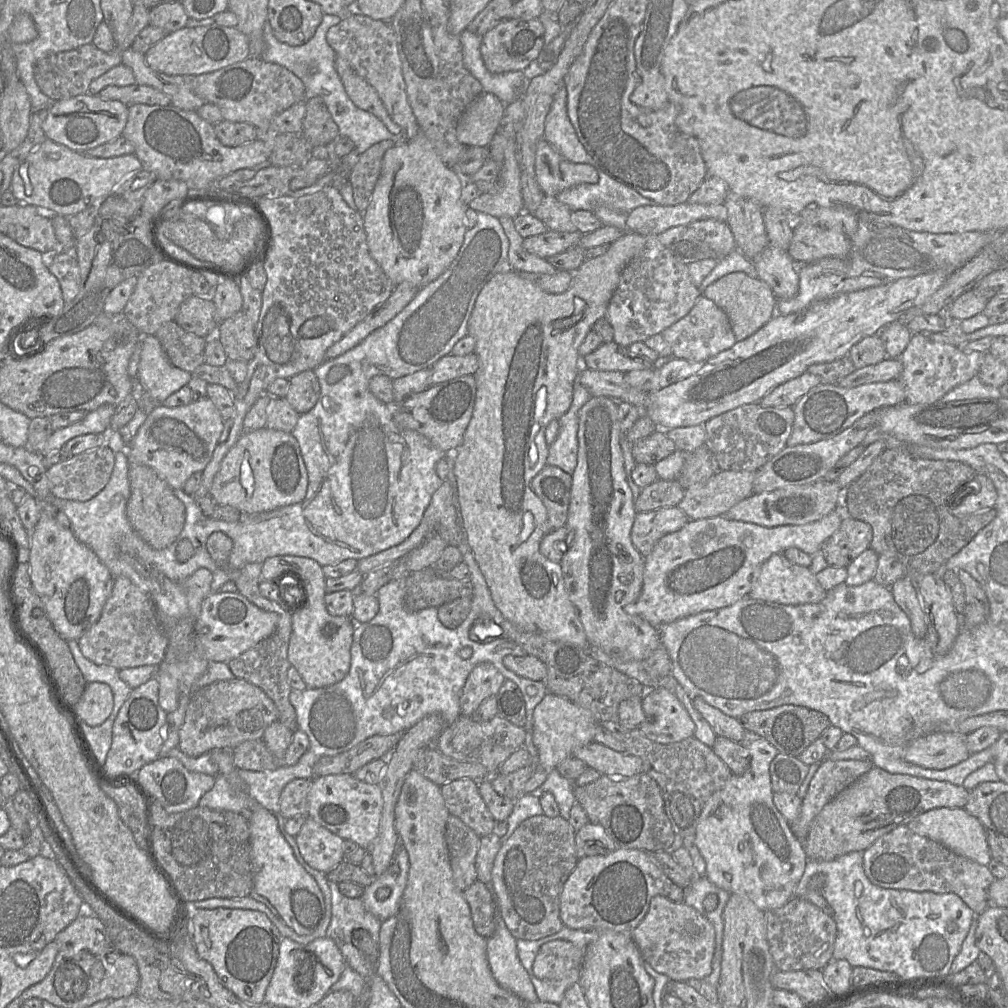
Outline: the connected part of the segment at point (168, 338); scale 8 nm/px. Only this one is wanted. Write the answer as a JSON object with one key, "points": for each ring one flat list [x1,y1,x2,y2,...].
{"points":[[175,321,161,325,155,336,173,366,192,373,204,364,205,338,184,331]]}

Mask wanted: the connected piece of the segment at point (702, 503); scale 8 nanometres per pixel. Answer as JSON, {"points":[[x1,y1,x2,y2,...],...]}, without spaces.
{"points":[[717,470,705,481,685,488,685,495,677,507,690,520,723,516,753,491,753,471]]}

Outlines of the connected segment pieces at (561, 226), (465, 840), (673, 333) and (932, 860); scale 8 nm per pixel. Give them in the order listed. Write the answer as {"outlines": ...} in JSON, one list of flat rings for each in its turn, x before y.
{"outlines":[[[545,195,533,215,540,219,548,230,576,232,578,230,571,221,571,213,571,209,561,203,557,197]],[[449,815,445,840,455,886,464,892,477,881,476,857,481,837,458,817]],[[701,295,691,311,660,333,672,348,674,358,699,362,731,348,736,342,726,313,712,300]],[[899,825,863,851,863,868,876,886,886,889,954,893,976,916,989,906,988,890,996,879,987,866,954,853,943,844,918,835,907,825]]]}

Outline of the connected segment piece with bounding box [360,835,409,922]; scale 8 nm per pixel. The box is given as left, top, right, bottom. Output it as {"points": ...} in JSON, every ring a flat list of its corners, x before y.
{"points":[[397,835,397,847,393,854,393,863,386,871,374,878,371,885,365,887,360,899,366,911,381,922,393,916,399,908,407,883,409,857]]}

